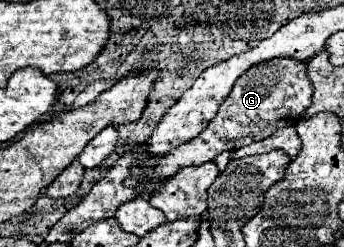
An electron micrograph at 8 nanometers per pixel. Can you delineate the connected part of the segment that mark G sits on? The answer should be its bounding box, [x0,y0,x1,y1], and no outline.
[143,59,311,193]

